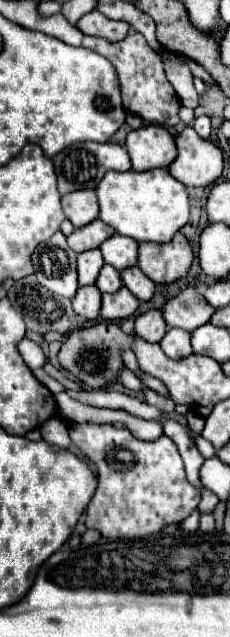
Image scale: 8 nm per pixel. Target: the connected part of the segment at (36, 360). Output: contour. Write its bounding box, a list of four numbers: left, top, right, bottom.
[18,339,46,371]

